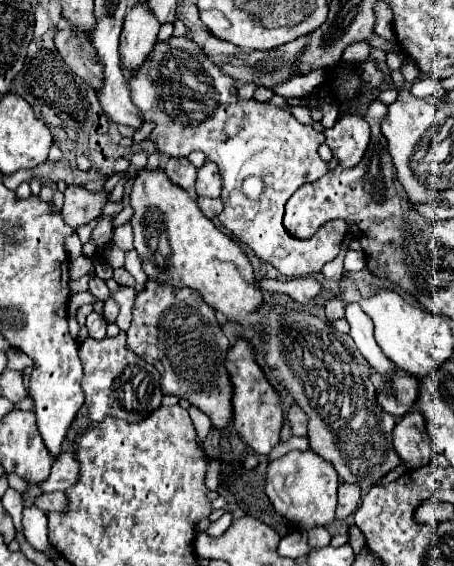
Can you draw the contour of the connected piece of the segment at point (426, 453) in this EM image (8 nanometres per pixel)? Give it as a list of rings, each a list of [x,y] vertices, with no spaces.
[[[409,411],[393,431],[393,447],[397,455],[407,463],[409,469],[419,469],[431,463],[433,457],[431,433],[427,431],[427,421],[419,411]]]

